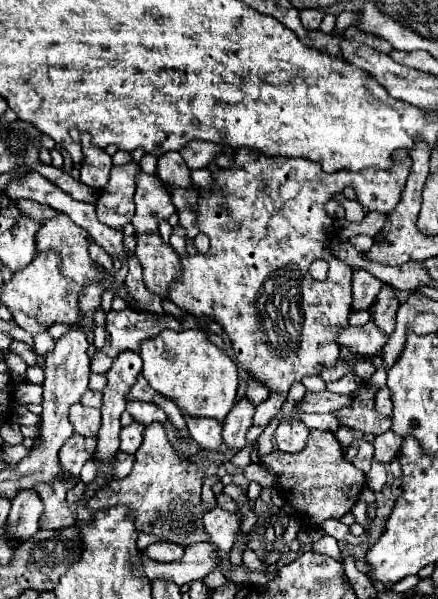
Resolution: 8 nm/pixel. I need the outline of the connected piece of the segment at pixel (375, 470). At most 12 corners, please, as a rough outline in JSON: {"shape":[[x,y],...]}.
{"shape":[[373,459],[367,475],[367,487],[375,493],[387,483],[385,465]]}

